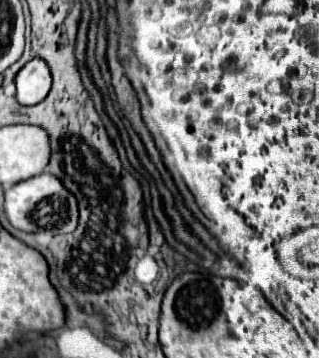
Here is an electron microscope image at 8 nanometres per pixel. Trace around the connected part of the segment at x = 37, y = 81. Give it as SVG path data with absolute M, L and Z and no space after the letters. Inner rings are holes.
M34 57L16 75L16 89L18 89L16 99L22 105L36 105L48 95L50 85L52 85L52 75L46 61Z

